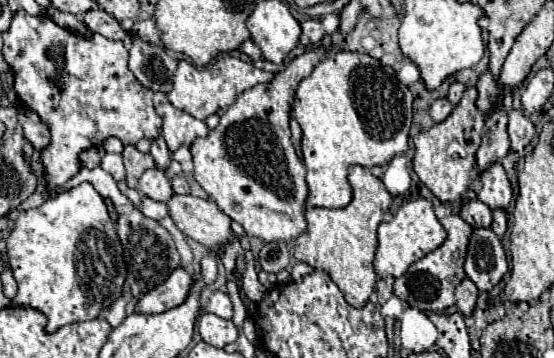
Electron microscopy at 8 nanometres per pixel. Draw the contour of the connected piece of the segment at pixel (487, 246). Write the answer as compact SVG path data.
M473 228L465 258L465 274L479 290L491 290L509 270L499 236L491 228Z

